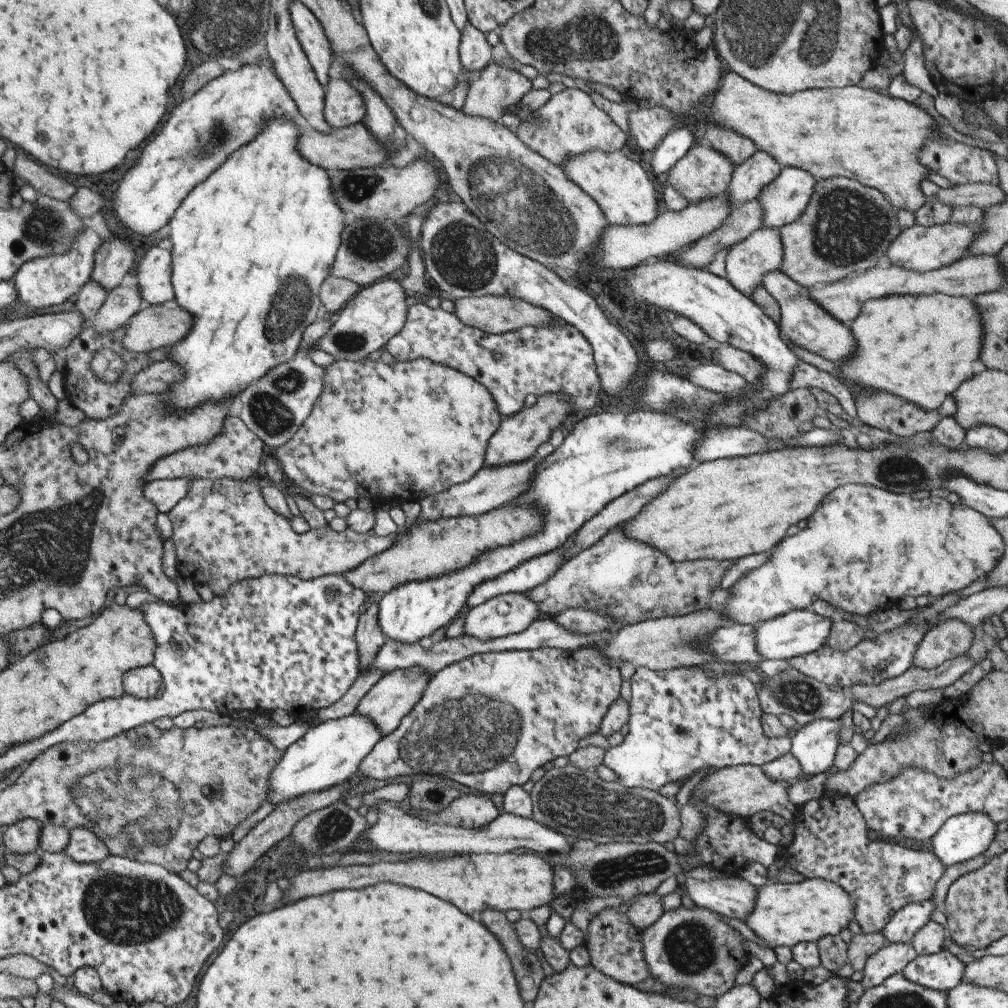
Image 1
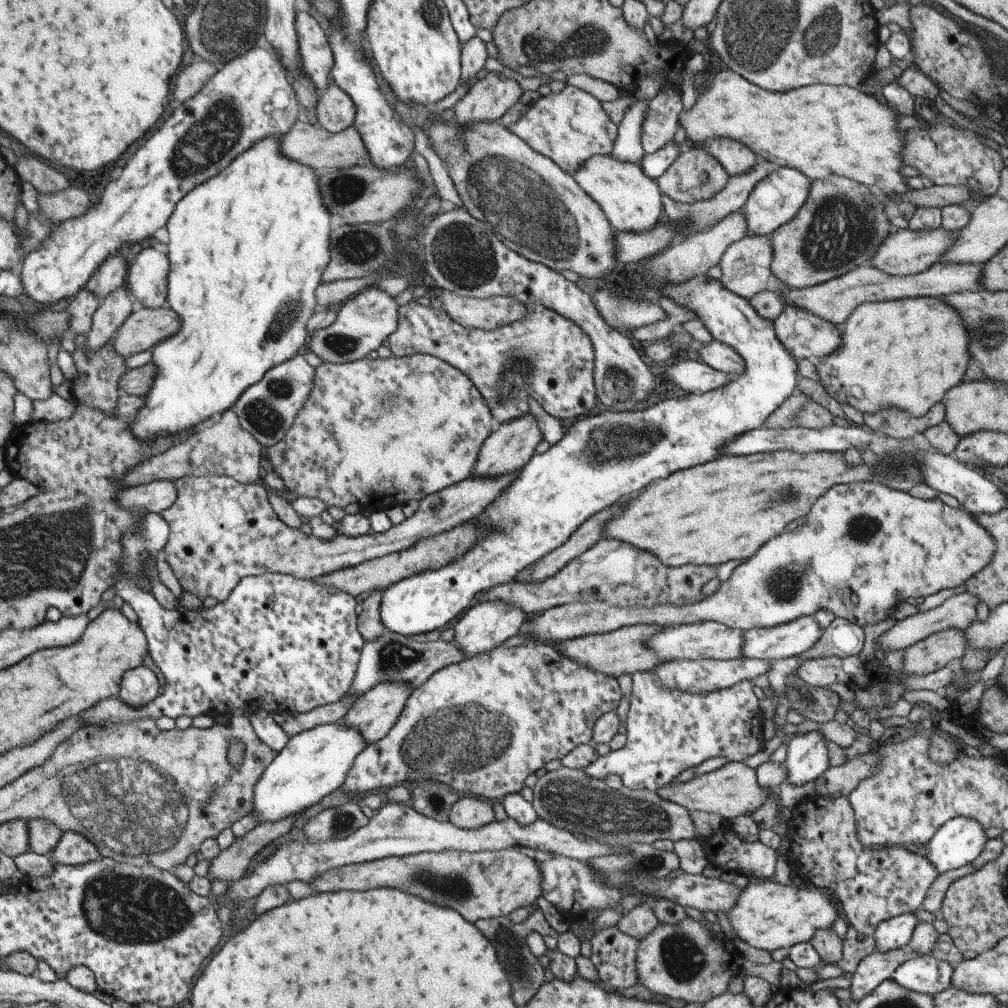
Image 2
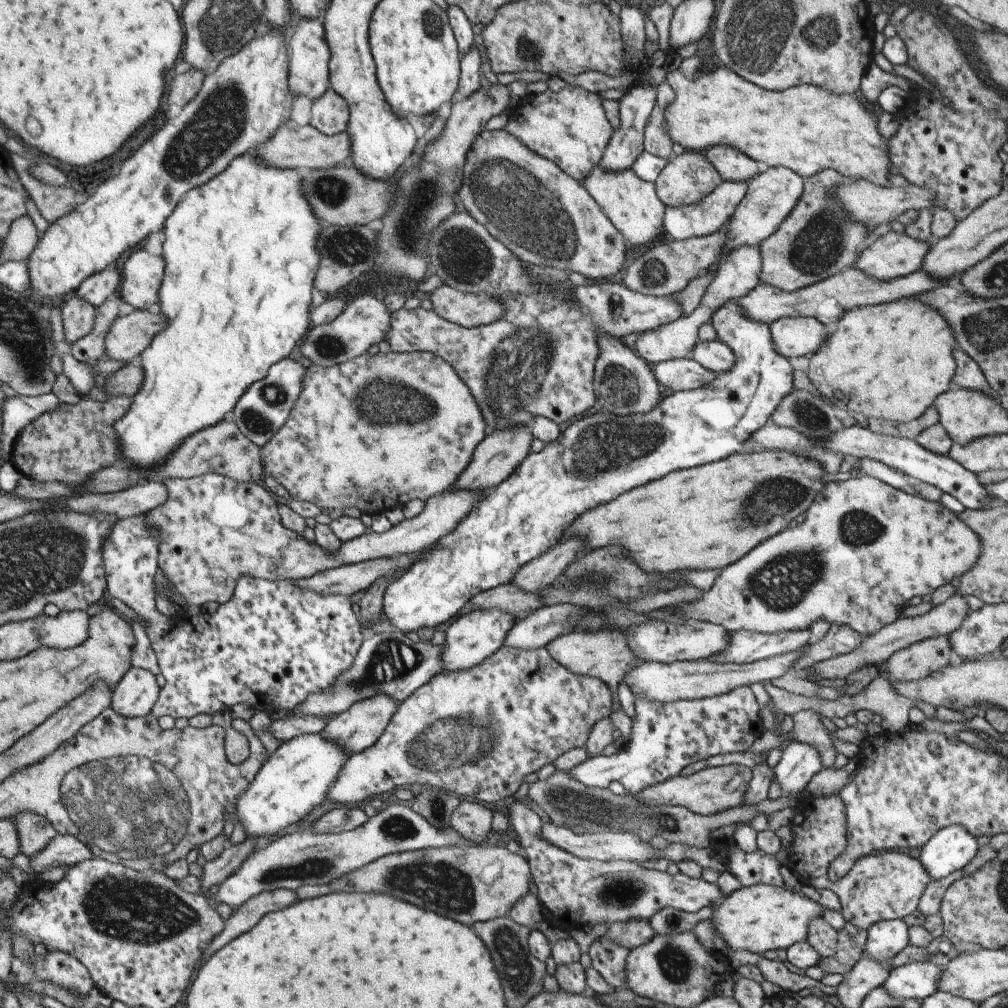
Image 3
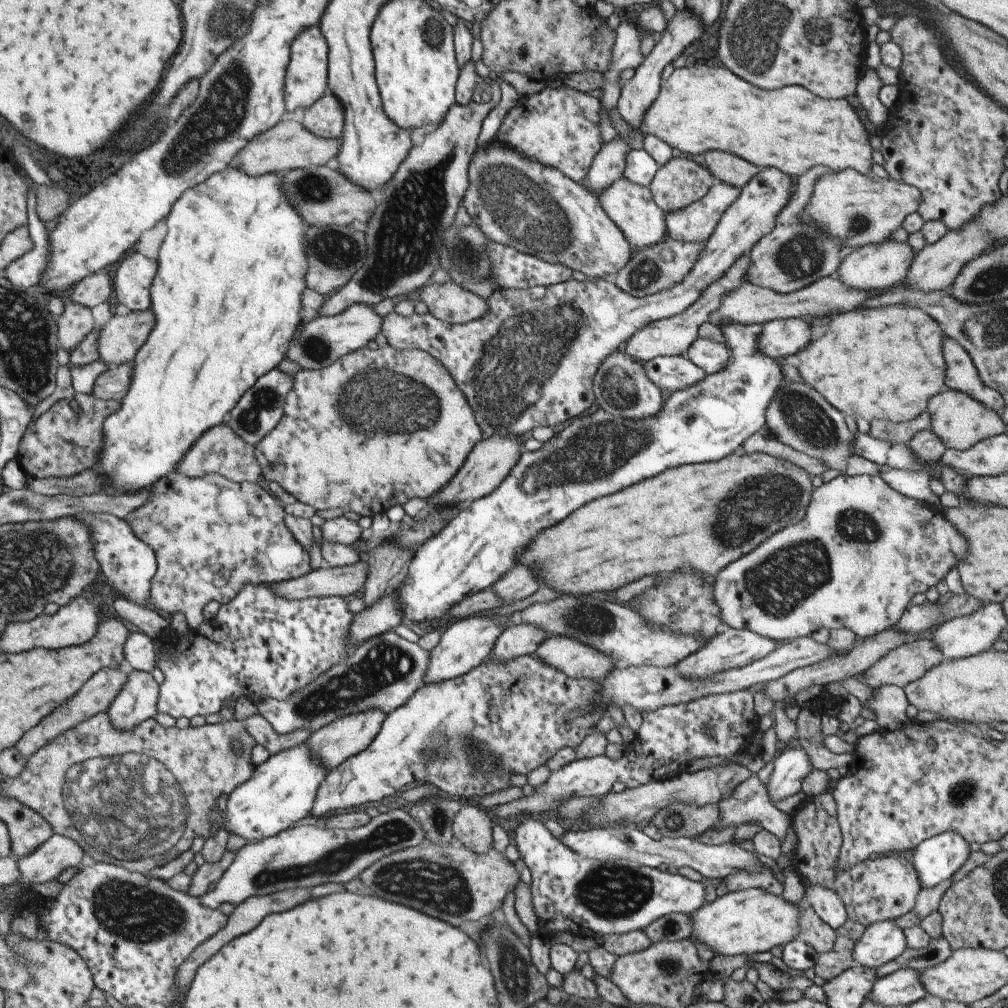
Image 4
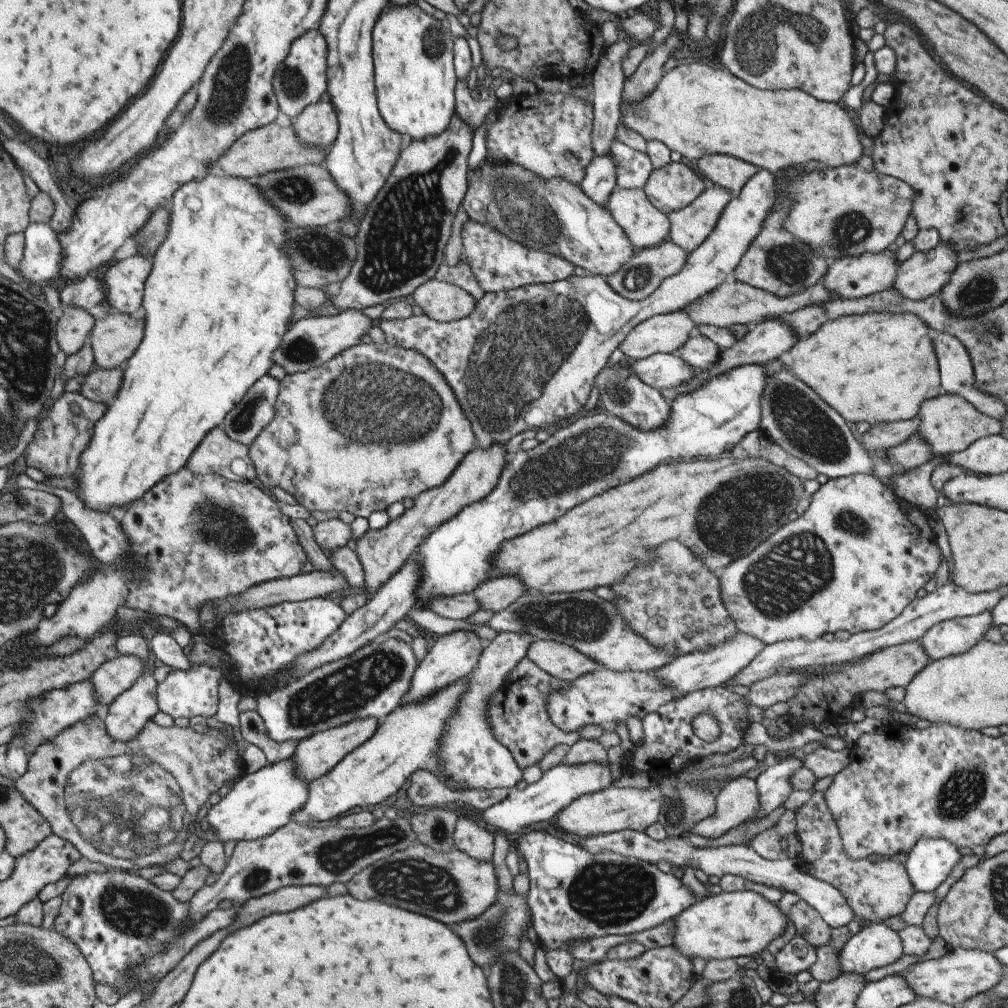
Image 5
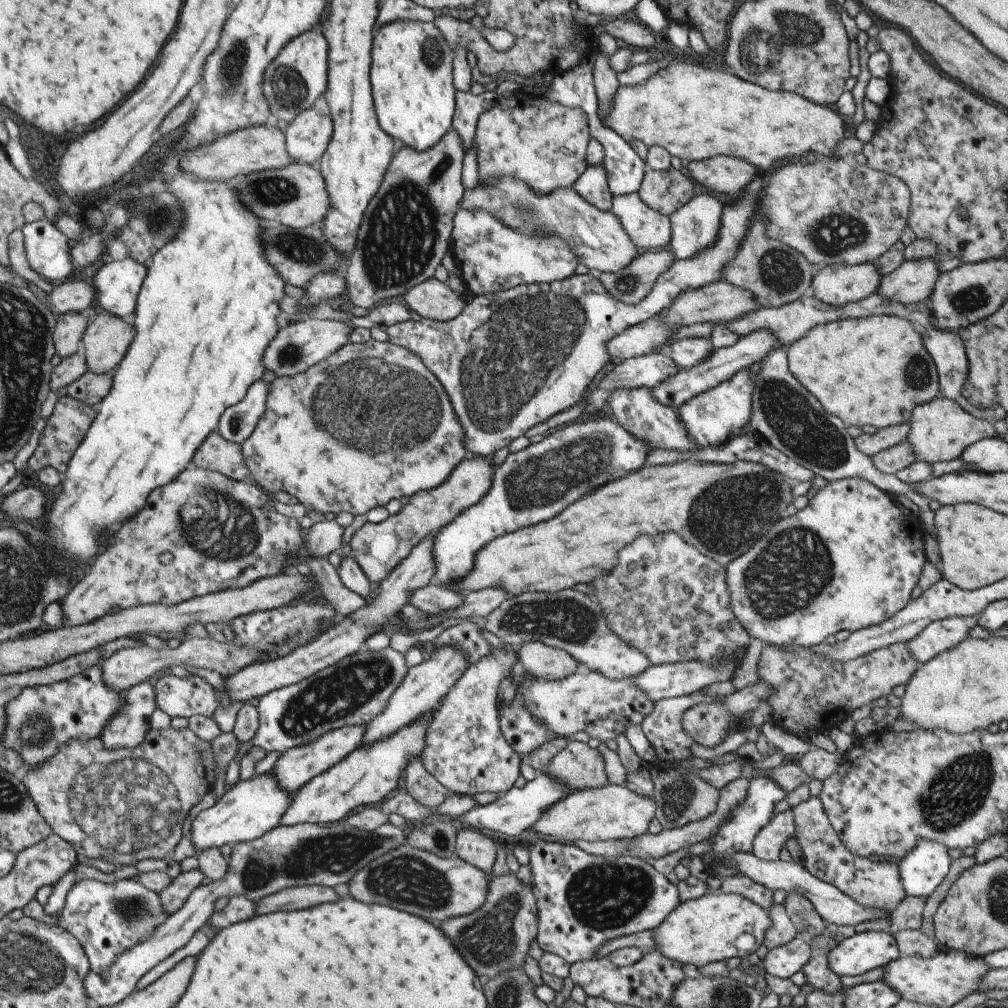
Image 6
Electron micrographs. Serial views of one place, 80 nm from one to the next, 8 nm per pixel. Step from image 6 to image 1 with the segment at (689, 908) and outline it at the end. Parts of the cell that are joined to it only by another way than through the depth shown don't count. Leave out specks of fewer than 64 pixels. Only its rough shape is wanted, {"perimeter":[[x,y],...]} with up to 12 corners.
{"perimeter":[[829,880],[755,888],[742,922],[771,949],[838,936],[851,898]]}

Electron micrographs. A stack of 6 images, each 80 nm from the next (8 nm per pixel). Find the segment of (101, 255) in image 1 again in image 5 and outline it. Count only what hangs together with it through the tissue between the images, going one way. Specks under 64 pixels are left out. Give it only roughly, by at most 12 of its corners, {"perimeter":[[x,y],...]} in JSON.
{"perimeter":[[89,273],[58,295],[62,306],[89,310],[103,300],[101,280]]}

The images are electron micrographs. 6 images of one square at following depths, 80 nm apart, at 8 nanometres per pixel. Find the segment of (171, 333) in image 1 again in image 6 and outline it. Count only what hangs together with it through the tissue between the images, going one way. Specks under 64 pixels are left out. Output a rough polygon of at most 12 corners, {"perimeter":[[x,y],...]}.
{"perimeter":[[105,311],[79,345],[87,371],[113,372],[135,332]]}

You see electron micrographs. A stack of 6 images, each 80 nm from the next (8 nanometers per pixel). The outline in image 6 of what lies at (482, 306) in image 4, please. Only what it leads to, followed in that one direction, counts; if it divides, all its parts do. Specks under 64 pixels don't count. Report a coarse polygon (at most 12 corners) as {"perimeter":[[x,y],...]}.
{"perimeter":[[435,277],[401,297],[409,311],[452,320],[467,304]]}

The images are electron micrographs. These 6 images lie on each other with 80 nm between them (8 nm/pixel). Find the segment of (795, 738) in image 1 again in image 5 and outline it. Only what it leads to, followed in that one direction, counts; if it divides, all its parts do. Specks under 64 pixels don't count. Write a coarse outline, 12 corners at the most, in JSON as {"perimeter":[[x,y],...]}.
{"perimeter":[[795,756],[777,758],[755,779],[759,808],[767,816],[793,790]]}

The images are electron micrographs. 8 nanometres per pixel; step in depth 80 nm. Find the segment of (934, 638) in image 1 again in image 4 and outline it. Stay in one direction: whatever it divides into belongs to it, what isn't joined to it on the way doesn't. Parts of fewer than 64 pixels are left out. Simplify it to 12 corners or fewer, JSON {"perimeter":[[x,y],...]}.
{"perimeter":[[931,639],[890,650],[854,678],[904,687],[941,664]]}

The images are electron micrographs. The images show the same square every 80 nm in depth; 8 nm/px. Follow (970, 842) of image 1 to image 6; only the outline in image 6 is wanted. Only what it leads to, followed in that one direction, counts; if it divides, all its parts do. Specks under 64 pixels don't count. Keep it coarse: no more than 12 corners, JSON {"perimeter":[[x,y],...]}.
{"perimeter":[[919,839],[898,871],[905,896],[928,897],[950,862],[944,844]]}

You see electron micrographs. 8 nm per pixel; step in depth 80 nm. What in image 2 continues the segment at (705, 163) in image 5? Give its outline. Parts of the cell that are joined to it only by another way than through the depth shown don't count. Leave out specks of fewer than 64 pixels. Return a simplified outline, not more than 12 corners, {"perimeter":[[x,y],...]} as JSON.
{"perimeter":[[713,137],[705,150],[730,176],[755,164],[755,154],[727,137]]}

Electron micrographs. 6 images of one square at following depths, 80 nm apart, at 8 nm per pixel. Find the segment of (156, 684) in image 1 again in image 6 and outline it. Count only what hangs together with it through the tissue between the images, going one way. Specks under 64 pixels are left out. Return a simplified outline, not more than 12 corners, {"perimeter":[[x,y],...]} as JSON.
{"perimeter":[[148,681],[121,691],[123,704],[103,726],[107,750],[143,742],[156,708]]}

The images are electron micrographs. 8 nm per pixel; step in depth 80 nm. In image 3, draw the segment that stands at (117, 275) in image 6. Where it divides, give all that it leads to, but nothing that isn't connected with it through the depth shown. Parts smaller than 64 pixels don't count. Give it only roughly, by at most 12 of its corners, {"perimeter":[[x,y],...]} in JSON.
{"perimeter":[[133,251],[120,272],[121,300],[158,302],[161,255]]}

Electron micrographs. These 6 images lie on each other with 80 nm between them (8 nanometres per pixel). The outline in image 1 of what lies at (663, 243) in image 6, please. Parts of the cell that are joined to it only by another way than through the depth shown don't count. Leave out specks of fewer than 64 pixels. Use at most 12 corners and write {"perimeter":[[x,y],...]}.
{"perimeter":[[621,150],[560,166],[606,222],[643,226],[659,195]]}

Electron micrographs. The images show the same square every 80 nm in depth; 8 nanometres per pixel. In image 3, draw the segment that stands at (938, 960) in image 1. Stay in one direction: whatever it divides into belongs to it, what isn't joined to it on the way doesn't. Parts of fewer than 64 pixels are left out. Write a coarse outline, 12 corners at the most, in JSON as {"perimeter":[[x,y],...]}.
{"perimeter":[[909,961],[893,967],[881,987],[920,1001],[938,990],[942,968]]}

